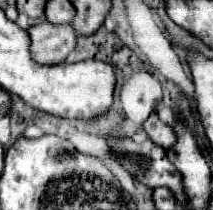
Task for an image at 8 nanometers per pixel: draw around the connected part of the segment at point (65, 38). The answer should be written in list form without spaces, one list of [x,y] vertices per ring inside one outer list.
[[[39,22],[31,26],[29,30],[31,36],[31,50],[37,62],[41,64],[59,64],[67,60],[67,54],[75,48],[77,34],[71,24],[49,24],[49,22]]]

